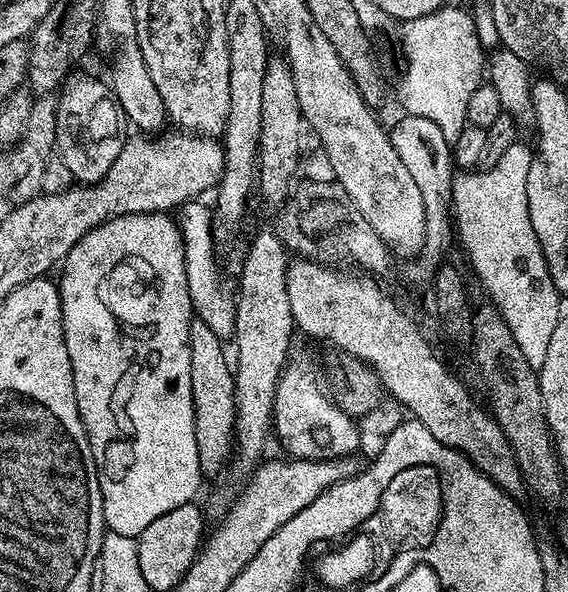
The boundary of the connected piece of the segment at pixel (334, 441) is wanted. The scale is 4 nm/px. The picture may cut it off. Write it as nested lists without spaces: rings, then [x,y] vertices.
[[[297,353],[283,366],[283,376],[275,389],[274,436],[279,436],[280,443],[287,448],[286,456],[291,459],[333,461],[350,458],[350,453],[359,445],[360,426],[331,400],[321,380],[320,366],[319,369],[315,366],[314,359]]]

